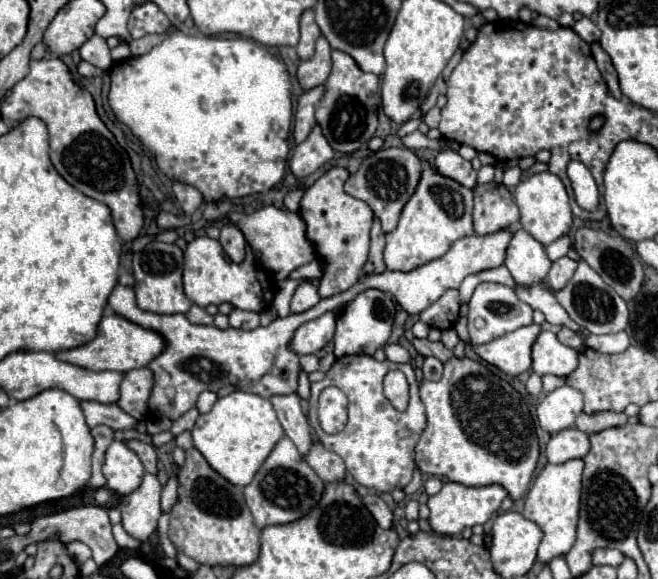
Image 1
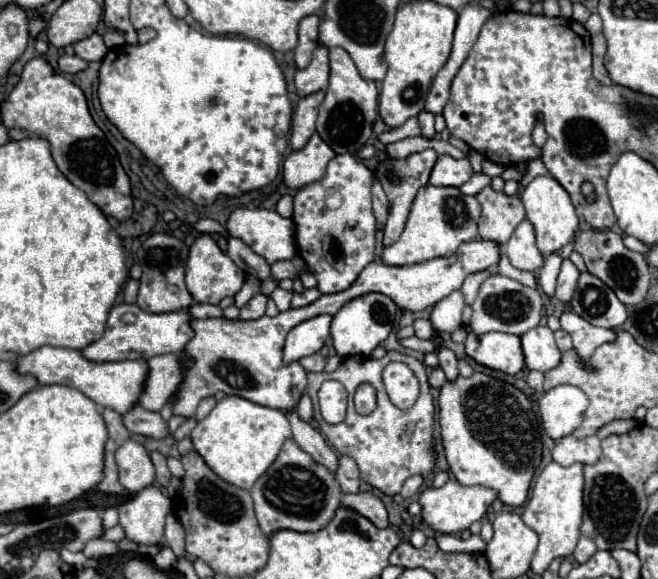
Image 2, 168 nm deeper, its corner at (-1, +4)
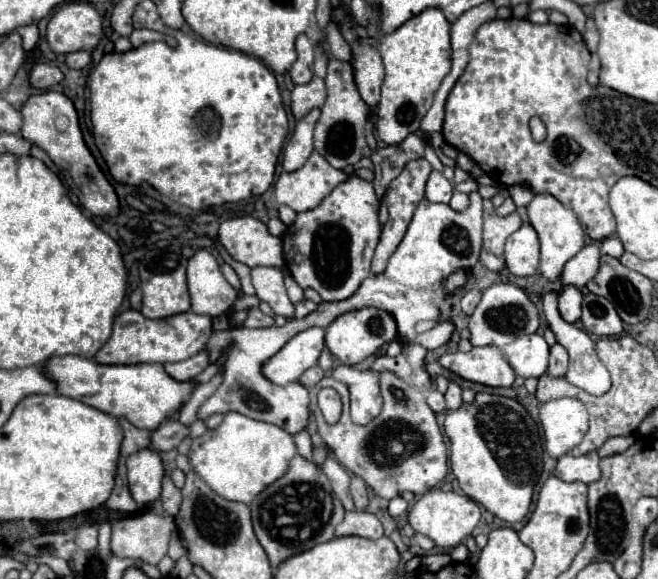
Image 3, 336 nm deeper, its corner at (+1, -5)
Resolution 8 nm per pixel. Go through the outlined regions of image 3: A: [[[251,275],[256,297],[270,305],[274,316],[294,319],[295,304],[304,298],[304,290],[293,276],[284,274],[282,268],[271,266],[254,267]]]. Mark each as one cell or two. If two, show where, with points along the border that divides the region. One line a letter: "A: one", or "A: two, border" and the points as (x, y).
A: two, border (284, 274), (283, 283), (286, 295), (294, 304)

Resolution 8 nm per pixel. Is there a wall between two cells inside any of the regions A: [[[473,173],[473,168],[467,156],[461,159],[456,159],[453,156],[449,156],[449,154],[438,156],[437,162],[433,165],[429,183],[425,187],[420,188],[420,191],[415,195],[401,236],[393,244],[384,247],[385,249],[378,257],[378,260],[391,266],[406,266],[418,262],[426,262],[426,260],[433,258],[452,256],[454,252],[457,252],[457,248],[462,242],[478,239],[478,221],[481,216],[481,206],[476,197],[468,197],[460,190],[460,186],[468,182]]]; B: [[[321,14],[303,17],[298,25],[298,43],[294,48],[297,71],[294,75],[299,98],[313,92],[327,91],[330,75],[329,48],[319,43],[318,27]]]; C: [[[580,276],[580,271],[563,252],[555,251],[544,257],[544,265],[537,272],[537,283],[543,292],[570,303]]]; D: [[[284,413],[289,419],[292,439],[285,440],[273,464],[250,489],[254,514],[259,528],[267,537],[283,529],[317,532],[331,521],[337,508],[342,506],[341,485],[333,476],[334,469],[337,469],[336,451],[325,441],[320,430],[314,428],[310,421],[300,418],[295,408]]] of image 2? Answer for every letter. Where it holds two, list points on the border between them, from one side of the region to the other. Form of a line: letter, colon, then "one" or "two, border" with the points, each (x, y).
A: two, border (429, 183), (444, 185), (459, 187)
B: two, border (319, 44), (313, 49), (309, 63), (298, 69)
C: two, border (565, 257), (559, 266), (554, 294)
D: two, border (291, 439), (312, 457), (332, 473)

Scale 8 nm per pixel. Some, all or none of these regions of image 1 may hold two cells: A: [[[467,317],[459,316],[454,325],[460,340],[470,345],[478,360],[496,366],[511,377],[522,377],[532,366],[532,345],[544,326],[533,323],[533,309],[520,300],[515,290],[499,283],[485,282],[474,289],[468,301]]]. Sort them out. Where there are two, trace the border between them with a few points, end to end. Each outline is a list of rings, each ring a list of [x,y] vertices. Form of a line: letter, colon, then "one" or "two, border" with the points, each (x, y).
A: two, border (467, 317), (466, 328), (468, 337), (474, 343), (485, 343), (518, 327), (532, 323)

